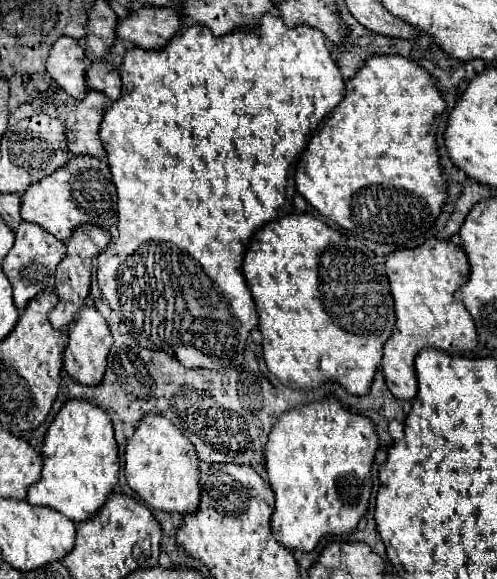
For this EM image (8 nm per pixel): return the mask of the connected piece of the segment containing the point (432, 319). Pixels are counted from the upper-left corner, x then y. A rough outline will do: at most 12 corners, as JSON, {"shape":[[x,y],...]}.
{"shape":[[427,240],[389,254],[397,322],[381,368],[393,396],[417,396],[415,356],[477,346],[455,292],[469,260]]}

